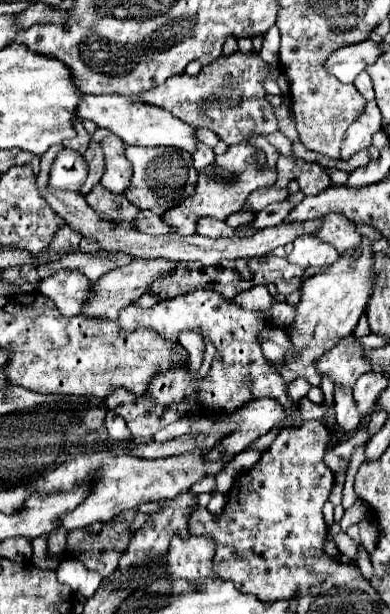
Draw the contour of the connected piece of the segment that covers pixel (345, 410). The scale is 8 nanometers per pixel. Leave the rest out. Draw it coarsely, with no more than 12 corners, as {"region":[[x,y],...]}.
{"region":[[335,388],[339,428],[353,432],[366,419],[355,408],[351,388]]}

